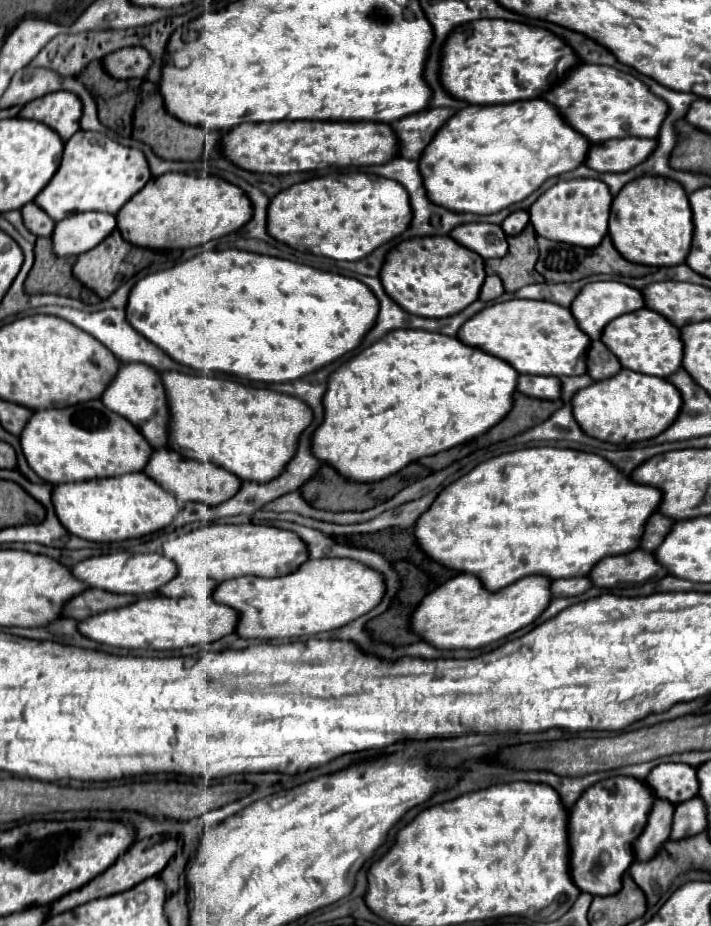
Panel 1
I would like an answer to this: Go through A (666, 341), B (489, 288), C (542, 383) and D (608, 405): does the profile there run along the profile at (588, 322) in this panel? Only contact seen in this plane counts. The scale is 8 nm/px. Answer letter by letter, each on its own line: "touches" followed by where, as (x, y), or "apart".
A: touches (619, 316)
B: apart
C: apart
D: apart

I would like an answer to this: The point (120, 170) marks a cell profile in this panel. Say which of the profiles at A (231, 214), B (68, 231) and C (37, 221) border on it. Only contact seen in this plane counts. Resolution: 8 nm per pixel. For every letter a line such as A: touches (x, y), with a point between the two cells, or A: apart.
A: touches (133, 195)
B: touches (85, 211)
C: touches (44, 210)

